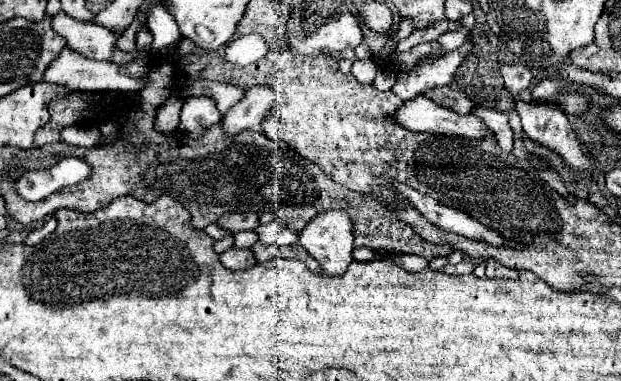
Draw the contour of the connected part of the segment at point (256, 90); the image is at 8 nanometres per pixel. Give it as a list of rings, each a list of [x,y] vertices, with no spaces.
[[[254,86],[247,90],[245,100],[231,108],[227,116],[223,116],[223,128],[227,134],[241,132],[245,128],[261,128],[265,122],[265,116],[269,114],[269,108],[275,106],[279,94],[270,87]]]

